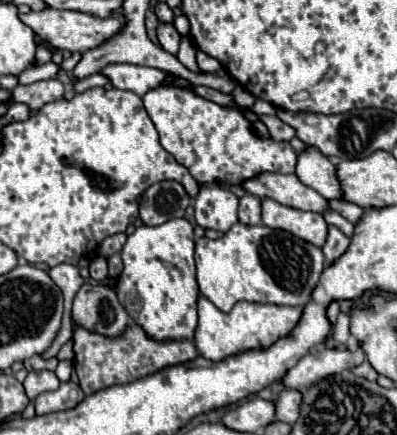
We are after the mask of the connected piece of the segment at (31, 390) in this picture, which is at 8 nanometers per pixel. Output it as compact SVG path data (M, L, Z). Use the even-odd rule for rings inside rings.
M36 370L36 372L28 372L26 380L24 380L24 390L28 394L30 400L34 400L38 394L42 392L50 392L50 390L58 390L60 380L56 378L54 372L50 370Z

